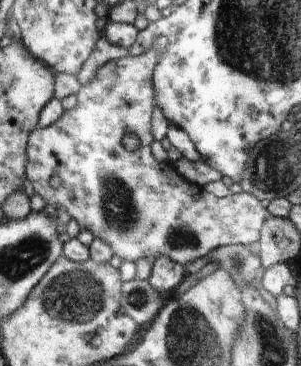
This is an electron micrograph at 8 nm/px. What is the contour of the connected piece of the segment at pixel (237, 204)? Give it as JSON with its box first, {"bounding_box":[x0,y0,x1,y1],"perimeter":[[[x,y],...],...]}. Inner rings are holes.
{"bounding_box":[25,38,271,269],"perimeter":[[[158,38],[157,45],[154,47],[149,47],[149,50],[145,54],[133,57],[122,57],[121,59],[114,59],[109,61],[98,68],[96,75],[92,81],[81,86],[76,93],[78,103],[75,107],[69,110],[65,110],[61,119],[58,119],[57,123],[53,126],[48,125],[48,127],[37,127],[29,135],[28,142],[28,165],[25,167],[25,175],[30,180],[34,187],[34,195],[40,195],[44,199],[44,203],[55,205],[57,208],[62,207],[65,212],[70,216],[70,219],[75,219],[78,223],[80,229],[86,229],[93,234],[94,239],[102,239],[104,243],[110,245],[112,253],[115,257],[121,259],[121,261],[132,261],[136,262],[138,259],[147,259],[149,261],[154,261],[155,259],[161,257],[168,257],[170,261],[182,265],[182,269],[186,269],[188,263],[193,262],[196,259],[208,255],[212,251],[216,250],[221,246],[228,246],[233,244],[239,244],[248,247],[249,244],[258,242],[261,239],[261,230],[265,226],[265,223],[271,217],[266,209],[265,204],[257,199],[256,196],[252,196],[247,192],[238,194],[229,194],[224,198],[215,197],[213,194],[208,193],[202,187],[196,187],[196,185],[190,185],[186,183],[184,187],[184,179],[178,177],[178,185],[176,185],[176,177],[172,181],[168,181],[168,165],[158,165],[158,171],[156,171],[156,159],[154,155],[150,153],[150,127],[152,127],[152,109],[154,109],[154,99],[152,97],[156,96],[156,93],[152,91],[152,71],[155,71],[158,64],[158,55],[164,51],[164,45],[166,45],[165,38]],[[135,134],[138,137],[139,147],[134,151],[127,151],[122,143],[122,139],[125,135]]]}

